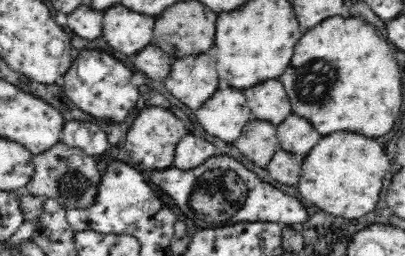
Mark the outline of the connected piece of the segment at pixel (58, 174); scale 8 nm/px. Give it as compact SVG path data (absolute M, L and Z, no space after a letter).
M61 141L45 152L35 155L33 162L35 172L25 192L56 199L66 210L86 209L94 203L102 171L98 169L94 157L88 155L80 146L70 147Z

